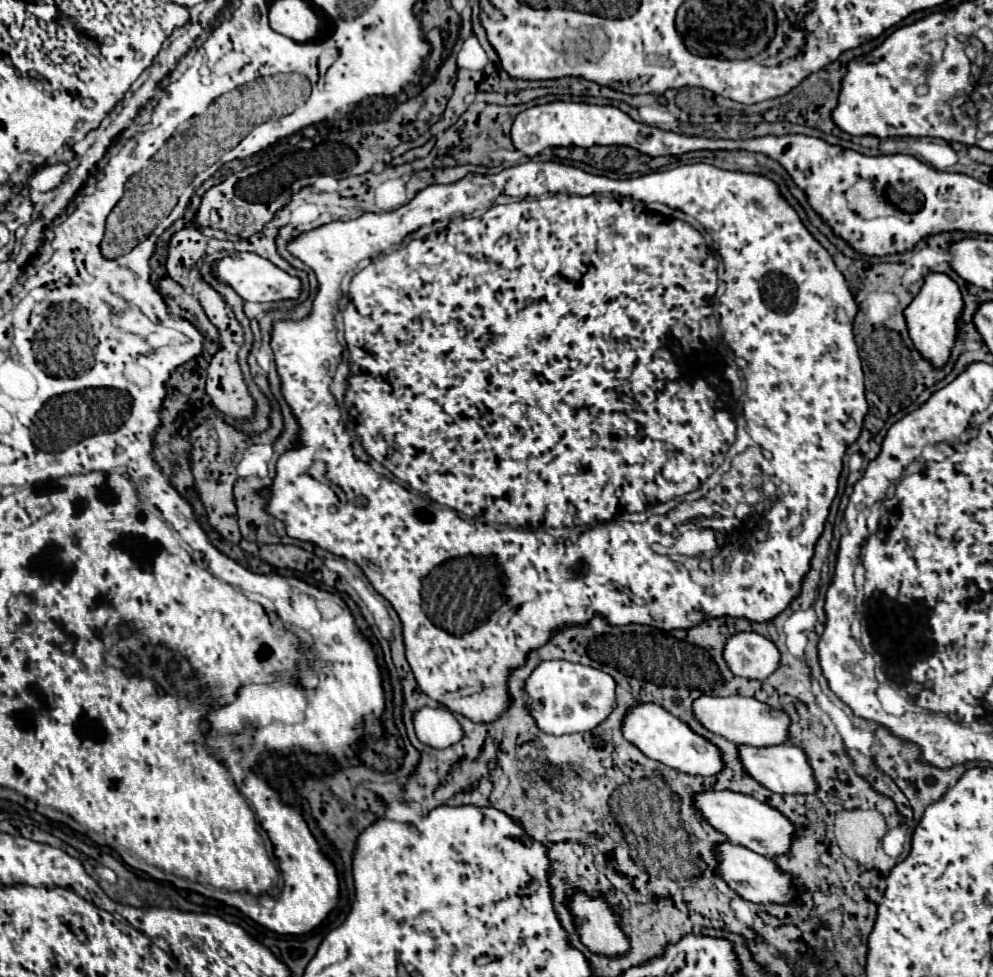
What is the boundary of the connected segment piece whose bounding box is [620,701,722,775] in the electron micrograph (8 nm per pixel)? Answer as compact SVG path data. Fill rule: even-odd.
M638 701L632 705L620 723L622 735L636 745L644 755L650 759L656 759L672 769L690 773L690 775L716 775L722 771L722 761L720 761L720 751L708 743L704 737L692 733L686 723L682 723L678 717L670 715L664 707L658 707L656 703L642 703Z

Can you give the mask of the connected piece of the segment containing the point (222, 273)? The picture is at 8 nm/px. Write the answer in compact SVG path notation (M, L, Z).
M232 253L228 257L218 259L212 265L214 279L230 285L244 301L280 301L280 299L296 299L300 293L300 279L290 277L280 271L268 259L262 259L254 253Z

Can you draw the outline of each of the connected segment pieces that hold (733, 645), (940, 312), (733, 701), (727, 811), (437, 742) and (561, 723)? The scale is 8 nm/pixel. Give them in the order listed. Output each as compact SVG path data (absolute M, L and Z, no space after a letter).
M738 633L726 641L724 659L730 671L746 679L766 679L776 671L780 653L776 645L758 633Z
M928 273L924 277L924 285L912 303L904 309L904 317L908 319L908 331L914 347L934 365L942 367L948 361L950 349L956 339L956 319L962 311L962 295L958 285L944 273Z
M700 695L692 703L694 717L712 733L722 735L724 739L736 745L752 745L752 747L766 747L786 743L788 739L788 725L790 719L784 711L774 711L766 703L760 703L752 697L714 697L714 695Z
M700 791L692 795L692 807L700 813L706 823L710 823L716 831L720 831L730 843L738 843L754 853L764 857L788 853L792 843L794 827L792 823L776 809L766 803L756 801L750 795L742 795L736 791Z
M422 707L414 711L412 725L420 743L436 749L450 747L452 743L462 739L462 727L454 719L454 715L446 709Z
M564 659L542 661L524 683L526 711L532 715L536 727L548 735L592 731L614 709L614 687L614 679L600 669Z

